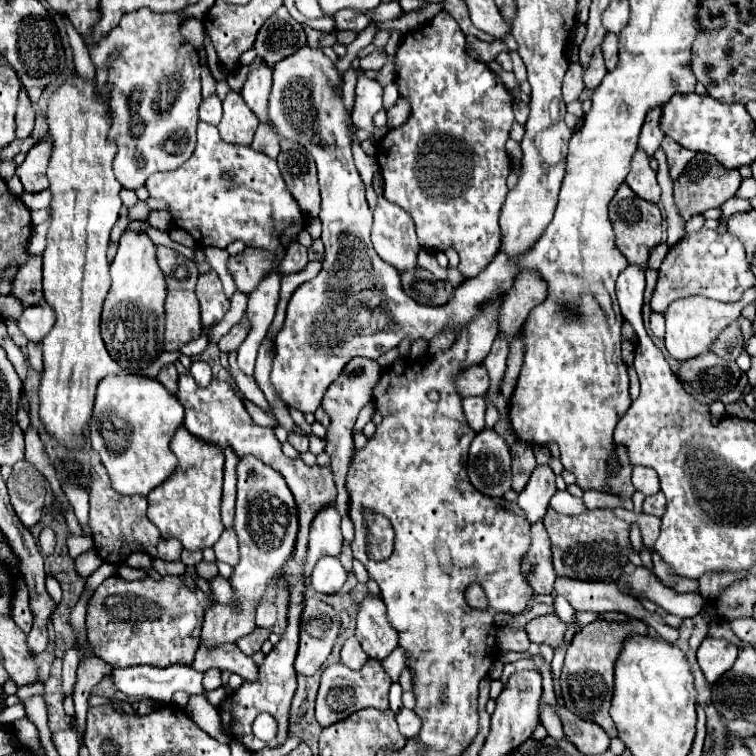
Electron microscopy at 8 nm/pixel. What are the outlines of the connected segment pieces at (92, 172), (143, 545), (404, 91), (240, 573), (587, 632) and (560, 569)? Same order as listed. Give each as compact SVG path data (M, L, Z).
M70 76L66 80L64 86L60 86L52 98L50 98L50 104L48 104L48 128L50 128L50 136L54 140L54 150L52 150L52 158L48 162L48 180L50 180L50 190L52 190L52 220L50 220L50 228L48 228L48 246L42 254L43 259L43 294L46 298L46 302L54 308L56 312L56 324L54 328L46 334L46 338L42 340L42 348L44 348L44 376L42 376L42 382L40 382L40 420L44 422L46 430L52 432L56 436L58 442L66 444L68 448L80 448L82 446L82 432L86 430L86 424L88 420L92 418L92 408L94 408L94 396L96 396L96 386L98 386L98 380L108 376L108 374L120 374L122 368L110 358L102 338L100 338L100 314L102 314L102 304L104 304L104 298L106 298L106 292L110 290L110 274L108 274L108 260L106 260L106 248L108 248L108 242L110 242L110 230L112 226L116 224L118 220L118 212L120 212L120 206L122 206L122 200L120 200L120 190L122 190L122 184L116 180L114 172L112 172L112 160L116 156L116 148L114 144L108 142L108 128L110 128L110 116L106 114L108 112L108 106L106 102L102 102L104 96L98 96L94 92L94 80L84 80L80 76Z
M102 464L90 470L90 528L94 534L94 546L98 556L108 564L124 564L132 552L146 552L150 558L158 558L156 544L160 540L158 528L146 516L146 496L122 496L110 486L108 472Z
M448 12L436 14L420 30L406 34L396 50L394 66L394 82L400 96L410 104L410 116L402 126L388 130L388 134L378 142L384 198L412 216L422 248L454 248L460 254L458 270L464 278L474 278L494 260L500 246L498 216L508 194L506 178L510 174L510 158L504 144L514 122L512 94L486 64L466 52L466 36Z
M244 456L238 462L238 498L234 530L240 546L240 564L238 570L234 568L232 588L238 596L238 602L236 606L214 604L206 610L202 626L202 644L206 648L236 642L238 638L250 634L256 628L256 602L262 598L266 586L280 576L282 564L290 558L290 552L294 550L294 540L298 532L298 512L294 496L286 486L284 478L256 456Z
M598 618L596 622L580 628L568 646L564 668L560 674L560 686L562 686L562 698L566 708L570 708L576 716L582 716L584 720L596 722L604 728L604 732L610 738L616 738L616 726L610 720L610 702L614 694L614 662L620 654L622 640L626 634L648 634L646 624L642 620L632 618L630 622L608 622Z
M548 510L544 516L544 526L552 540L554 568L558 576L600 582L610 582L610 570L612 582L622 576L630 552L630 524L616 518L612 510L586 510L580 516L562 516Z

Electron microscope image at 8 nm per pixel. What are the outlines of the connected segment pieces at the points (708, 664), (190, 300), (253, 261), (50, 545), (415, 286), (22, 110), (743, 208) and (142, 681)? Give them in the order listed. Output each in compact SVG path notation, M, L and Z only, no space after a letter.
M706 636L698 648L698 664L708 682L716 682L726 670L730 670L736 656L736 646L724 638Z
M168 292L164 350L176 352L202 334L200 304L194 292Z
M246 248L242 254L228 258L228 272L240 292L250 294L274 266L274 256L260 248Z
M44 528L42 534L40 534L40 538L38 538L38 544L40 544L42 554L52 554L54 552L54 544L56 544L54 532L50 528Z
M414 268L410 272L402 272L404 292L410 294L418 304L440 306L452 298L452 286L448 282L436 280L428 270Z
M20 88L16 110L16 138L28 138L34 130L34 108L24 88Z
M730 198L724 206L722 206L722 218L726 219L736 214L736 212L750 212L752 206L748 200L742 200L742 198Z
M174 664L170 668L120 668L114 670L112 680L126 696L146 696L162 704L170 704L170 698L176 690L184 690L188 694L202 692L202 674L182 664Z

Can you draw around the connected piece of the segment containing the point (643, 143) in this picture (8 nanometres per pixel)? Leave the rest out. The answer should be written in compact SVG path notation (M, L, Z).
M660 106L650 110L648 116L646 116L646 122L642 126L642 132L640 132L640 140L638 140L638 148L644 150L648 156L654 156L654 152L660 148L660 142L664 140L664 132L660 130Z

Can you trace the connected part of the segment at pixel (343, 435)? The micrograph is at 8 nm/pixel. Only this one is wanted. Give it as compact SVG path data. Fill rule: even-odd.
M352 358L350 364L346 364L346 368L342 370L342 374L338 376L338 380L334 380L334 384L330 384L330 388L324 394L322 400L322 408L326 410L326 414L330 416L330 428L326 434L326 452L332 458L332 472L336 478L336 488L338 488L338 498L336 498L336 510L340 512L340 516L348 516L348 496L344 490L344 478L348 472L348 462L350 456L354 454L354 442L352 442L352 432L354 432L354 424L358 418L358 412L372 400L372 388L378 382L382 366L374 360L366 360L366 358Z

